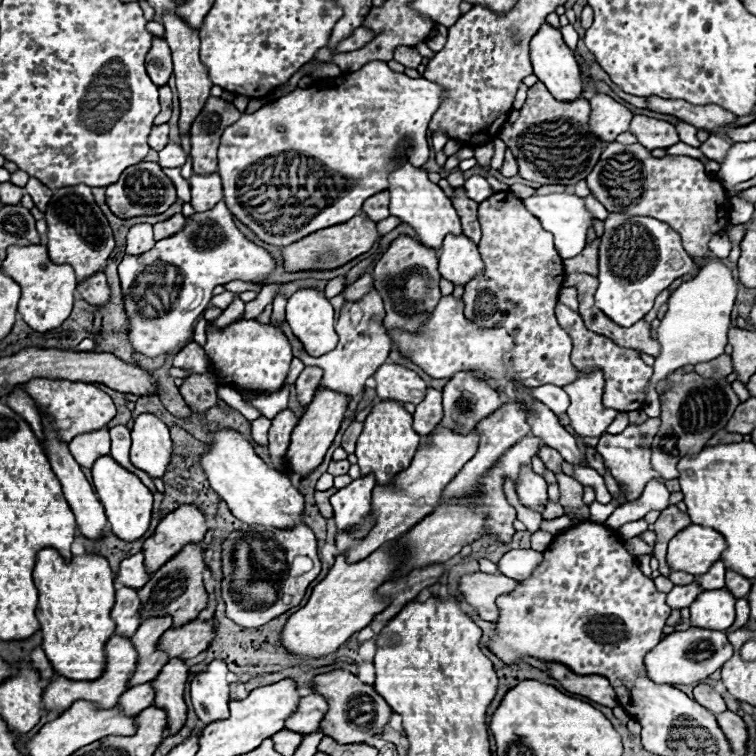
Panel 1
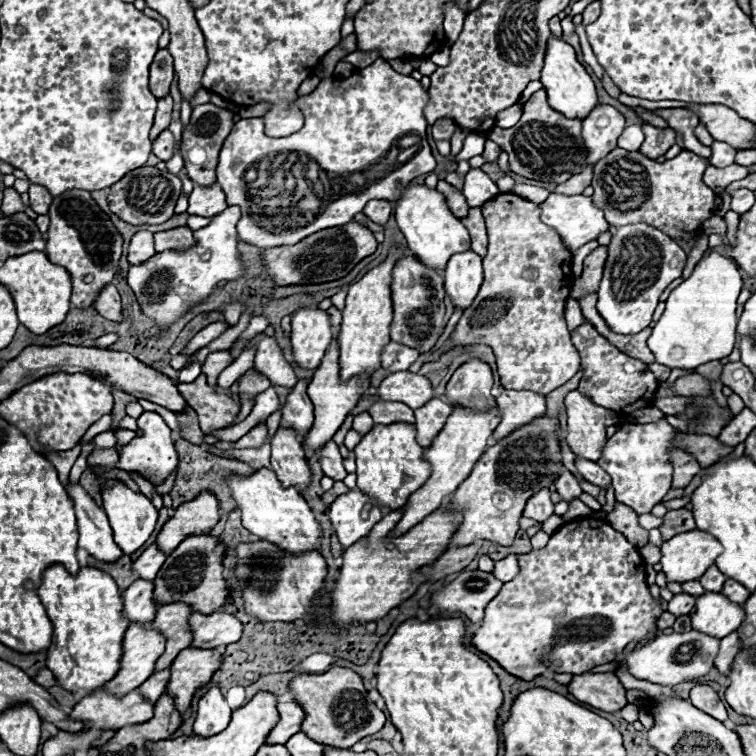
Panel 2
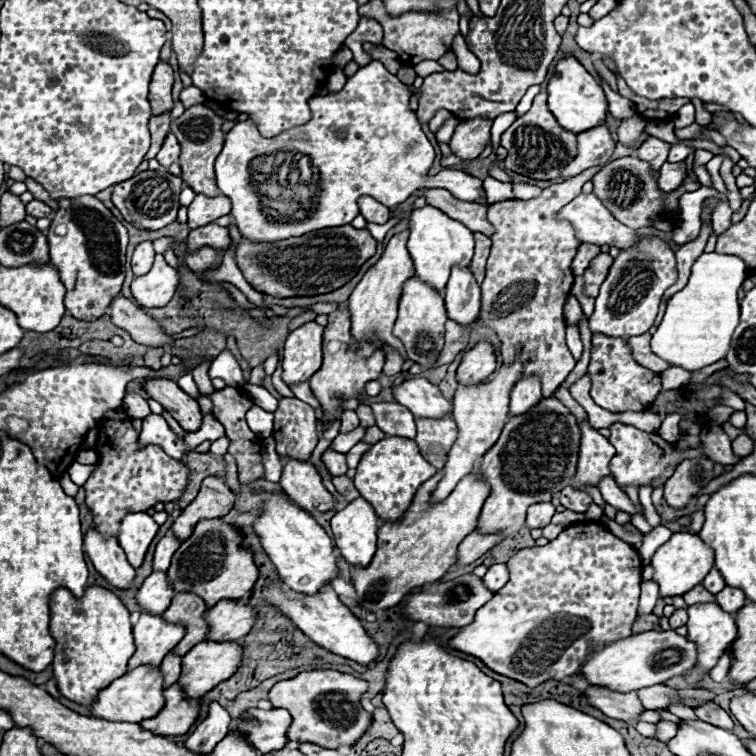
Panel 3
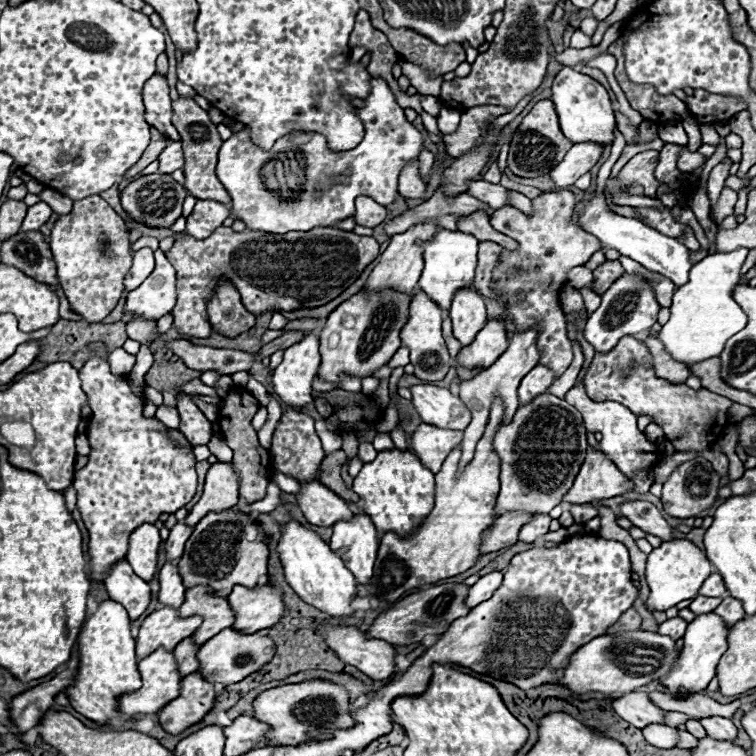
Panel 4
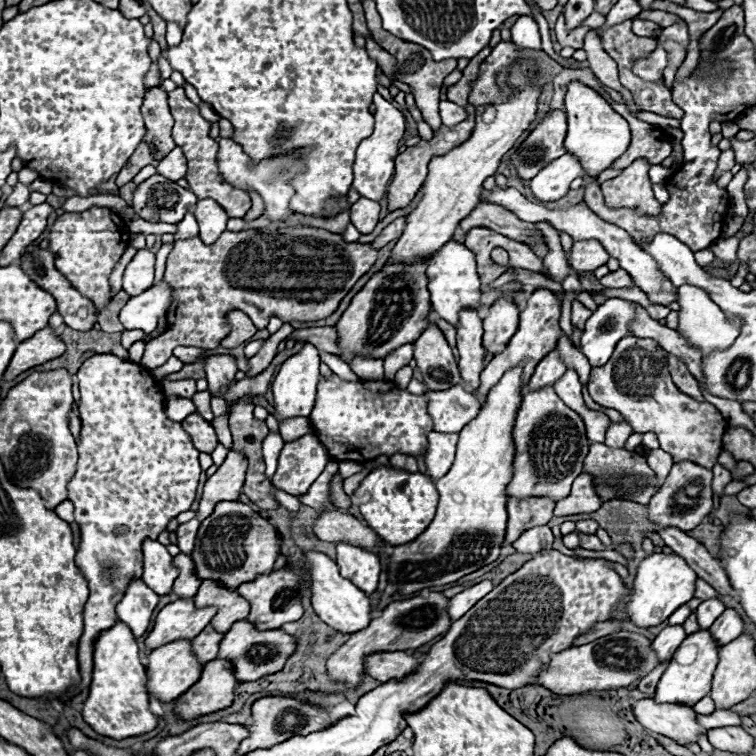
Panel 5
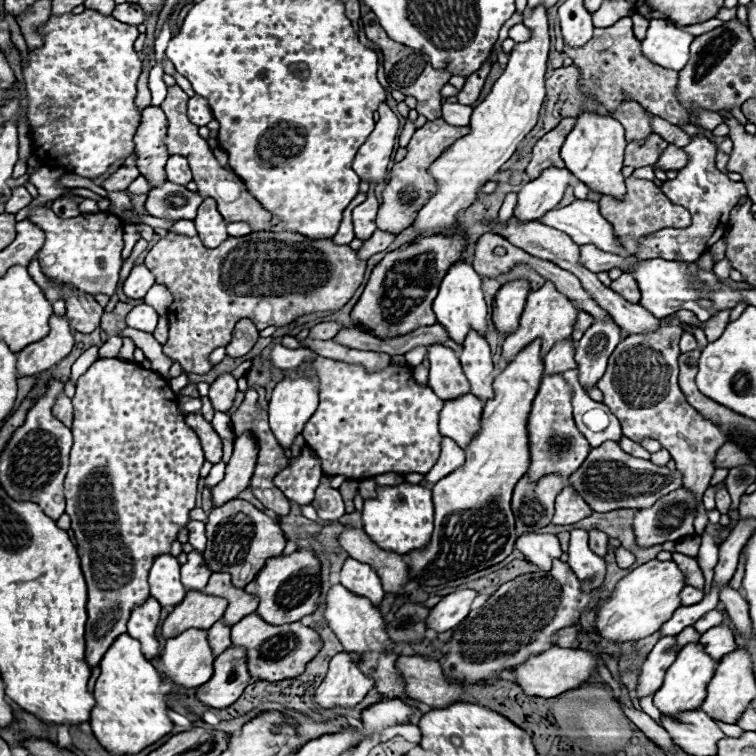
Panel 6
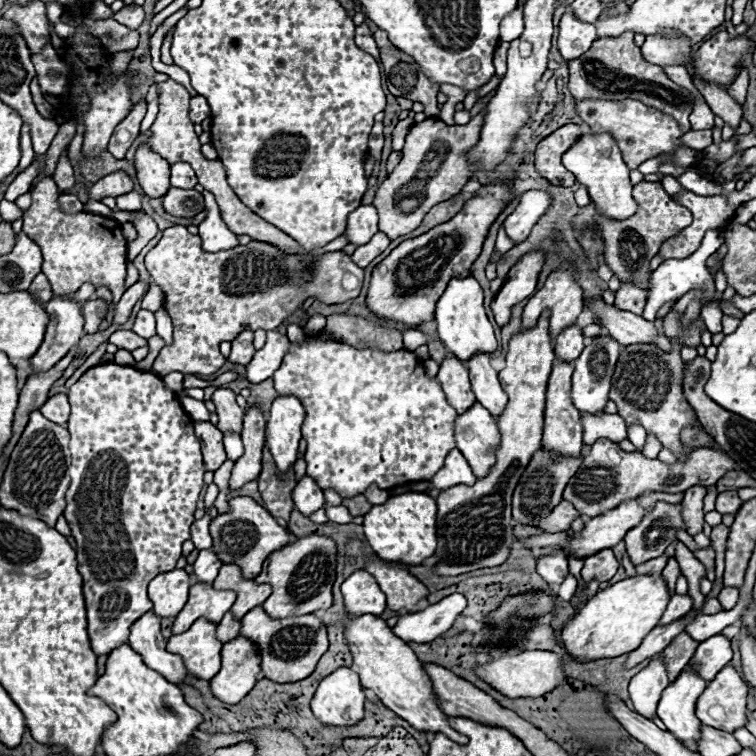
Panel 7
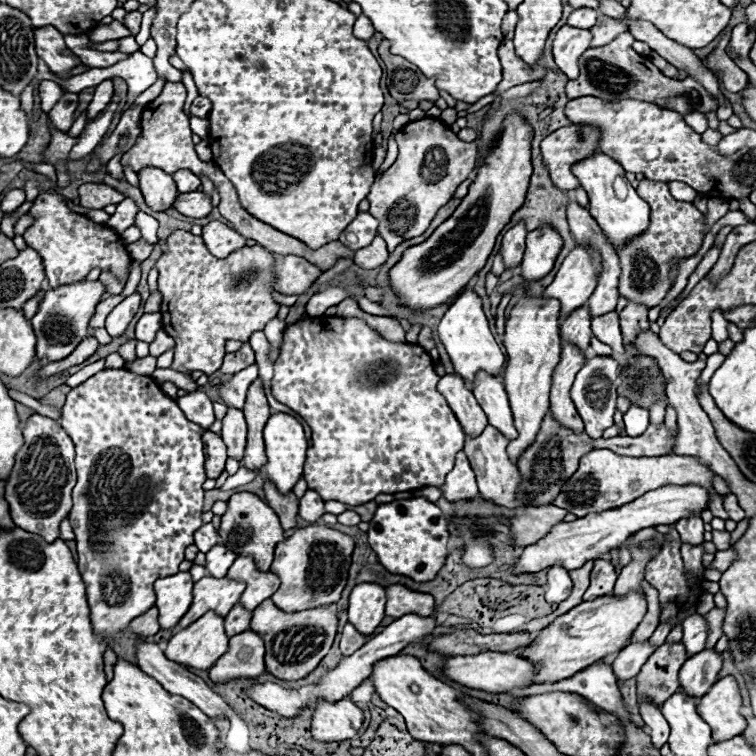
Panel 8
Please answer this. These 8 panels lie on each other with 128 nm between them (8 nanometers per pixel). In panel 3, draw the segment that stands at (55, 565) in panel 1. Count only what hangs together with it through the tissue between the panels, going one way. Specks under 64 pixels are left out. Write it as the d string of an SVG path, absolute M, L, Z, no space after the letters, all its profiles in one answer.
M90 586L80 600L70 590L60 588L52 596L50 610L50 632L58 644L52 662L58 690L68 700L90 708L100 690L128 672L126 664L136 650L130 612L114 592L100 586Z

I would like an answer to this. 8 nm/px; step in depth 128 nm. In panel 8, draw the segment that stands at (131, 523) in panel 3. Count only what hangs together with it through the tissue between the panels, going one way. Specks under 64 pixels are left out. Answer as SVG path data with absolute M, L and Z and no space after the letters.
M178 572L154 582L158 622L162 630L172 630L180 624L180 618L192 604L192 578L190 572Z

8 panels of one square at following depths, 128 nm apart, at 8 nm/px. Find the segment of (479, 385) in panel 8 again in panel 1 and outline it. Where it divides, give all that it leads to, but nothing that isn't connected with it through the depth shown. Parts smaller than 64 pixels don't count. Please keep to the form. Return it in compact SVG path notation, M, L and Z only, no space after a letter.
M448 234L440 250L440 274L454 286L466 286L474 276L482 274L484 264L478 246L466 236Z

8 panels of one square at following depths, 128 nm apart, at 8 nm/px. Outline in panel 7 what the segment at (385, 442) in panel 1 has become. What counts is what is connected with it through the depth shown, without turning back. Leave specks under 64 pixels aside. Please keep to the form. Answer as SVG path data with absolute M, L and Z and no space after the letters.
M406 492L372 506L362 526L370 548L386 562L418 566L436 550L436 502L422 492Z

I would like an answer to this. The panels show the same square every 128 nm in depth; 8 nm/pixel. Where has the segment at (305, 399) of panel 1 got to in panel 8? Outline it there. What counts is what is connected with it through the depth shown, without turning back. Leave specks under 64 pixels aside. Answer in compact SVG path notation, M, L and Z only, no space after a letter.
M306 490L306 494L300 498L300 518L306 522L316 522L324 512L324 500L314 490Z

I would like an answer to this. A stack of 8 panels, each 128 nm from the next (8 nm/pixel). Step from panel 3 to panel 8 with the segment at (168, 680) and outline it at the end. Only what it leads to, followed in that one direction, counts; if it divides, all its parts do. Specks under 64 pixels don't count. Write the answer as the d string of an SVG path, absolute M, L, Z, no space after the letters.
M236 604L230 614L224 618L224 624L226 624L226 634L228 636L236 636L244 630L250 628L250 618L252 618L252 612L244 610L240 604Z

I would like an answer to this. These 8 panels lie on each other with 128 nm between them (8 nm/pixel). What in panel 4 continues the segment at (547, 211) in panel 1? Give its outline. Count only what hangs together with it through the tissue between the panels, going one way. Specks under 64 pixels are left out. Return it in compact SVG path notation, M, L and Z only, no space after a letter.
M598 194L596 198L592 198L588 202L588 206L584 208L578 224L586 232L594 234L602 242L604 248L616 248L622 256L628 256L628 258L640 262L644 268L664 274L676 286L682 286L684 282L688 282L690 266L694 266L694 262L690 260L690 250L682 242L678 242L676 238L660 234L658 230L648 228L646 224L642 224L636 218L626 218L626 216L618 216L618 214L608 212L606 210L606 198L602 194Z

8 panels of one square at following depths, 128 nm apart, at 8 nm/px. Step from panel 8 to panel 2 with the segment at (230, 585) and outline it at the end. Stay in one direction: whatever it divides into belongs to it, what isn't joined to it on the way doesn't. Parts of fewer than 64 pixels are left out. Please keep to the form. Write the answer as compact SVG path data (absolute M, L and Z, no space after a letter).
M132 622L124 634L124 656L120 672L106 682L104 690L114 694L126 694L138 688L156 666L156 658L164 652L166 636L154 630L150 624Z

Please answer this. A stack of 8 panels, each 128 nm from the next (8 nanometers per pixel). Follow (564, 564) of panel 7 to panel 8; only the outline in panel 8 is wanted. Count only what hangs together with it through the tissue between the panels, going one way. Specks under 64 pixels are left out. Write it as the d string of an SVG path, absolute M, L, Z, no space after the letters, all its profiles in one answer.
M552 566L548 568L548 590L546 590L546 600L550 604L560 604L566 600L572 592L572 580L568 576L568 570L562 566Z

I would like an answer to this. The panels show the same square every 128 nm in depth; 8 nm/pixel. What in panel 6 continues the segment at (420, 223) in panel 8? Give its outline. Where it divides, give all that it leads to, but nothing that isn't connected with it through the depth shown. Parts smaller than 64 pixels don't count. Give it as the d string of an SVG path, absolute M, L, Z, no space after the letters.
M442 118L426 122L422 128L418 128L410 140L408 154L402 162L396 162L392 172L390 172L390 180L384 186L382 192L382 204L378 210L378 230L390 232L390 234L400 234L402 230L406 230L414 220L416 220L416 210L420 210L420 206L424 206L424 202L430 196L430 190L436 188L436 180L428 174L428 168L432 162L436 162L436 158L440 158L440 152L444 152L448 146L452 146L452 142L464 138L466 134L470 134L470 126L450 126L446 124Z

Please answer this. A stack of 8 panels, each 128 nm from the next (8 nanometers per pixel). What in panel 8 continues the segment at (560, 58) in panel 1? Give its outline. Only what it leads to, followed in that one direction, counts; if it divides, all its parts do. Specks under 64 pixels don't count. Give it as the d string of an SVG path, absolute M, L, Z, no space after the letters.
M596 152L592 158L586 158L584 162L574 164L572 172L580 180L582 188L588 192L588 198L590 198L588 210L592 218L596 218L596 222L604 230L604 236L608 238L608 242L612 242L616 250L632 242L632 238L638 238L644 232L644 228L648 228L650 206L636 194L636 190L625 178L625 170L622 170L620 164L614 162L610 156Z

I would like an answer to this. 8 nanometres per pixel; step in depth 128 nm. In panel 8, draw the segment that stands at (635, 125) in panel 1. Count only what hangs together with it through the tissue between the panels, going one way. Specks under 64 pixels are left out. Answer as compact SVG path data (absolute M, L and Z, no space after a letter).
M644 178L638 184L638 194L650 204L652 210L650 226L640 238L632 240L626 248L618 252L620 268L622 268L618 292L628 302L640 302L642 306L654 308L666 298L672 286L668 278L668 270L676 266L674 260L696 256L696 252L702 248L706 224L704 224L704 214L694 204L672 198L668 182L654 182Z

